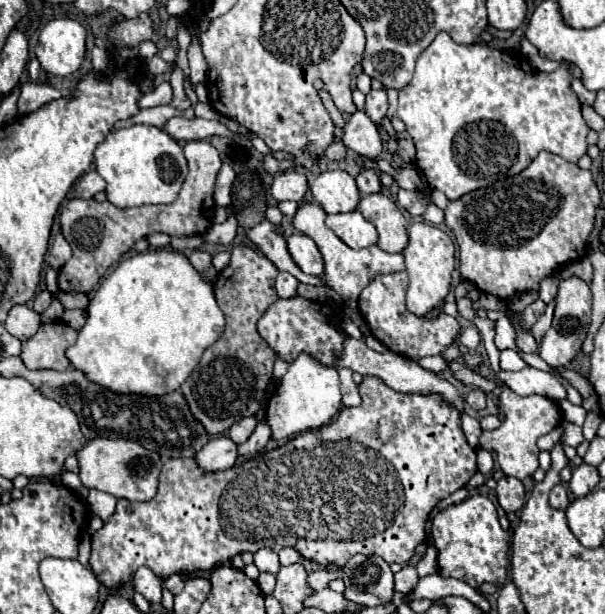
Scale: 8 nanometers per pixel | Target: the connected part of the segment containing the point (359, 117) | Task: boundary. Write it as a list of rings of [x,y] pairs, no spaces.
[[[356,111],[344,127],[344,145],[366,159],[376,159],[384,145],[376,125],[366,117],[364,111]]]

